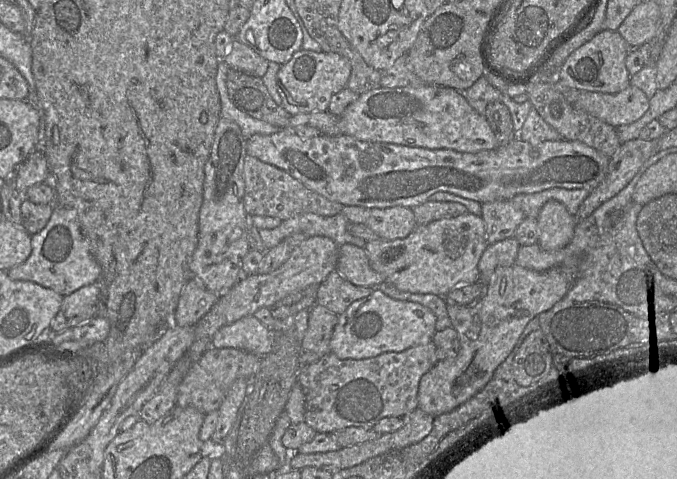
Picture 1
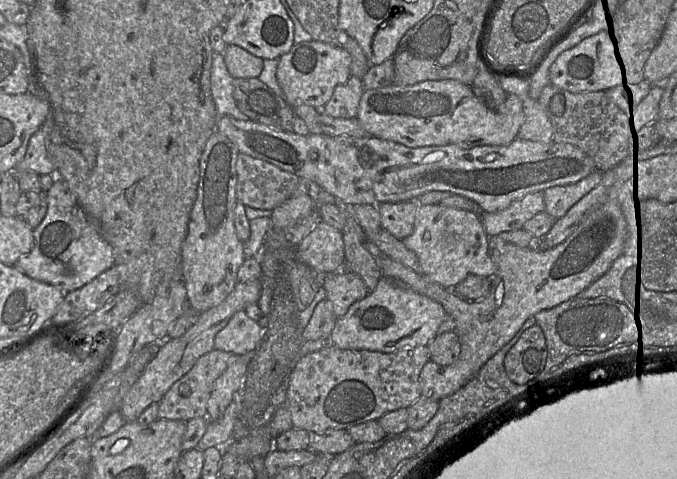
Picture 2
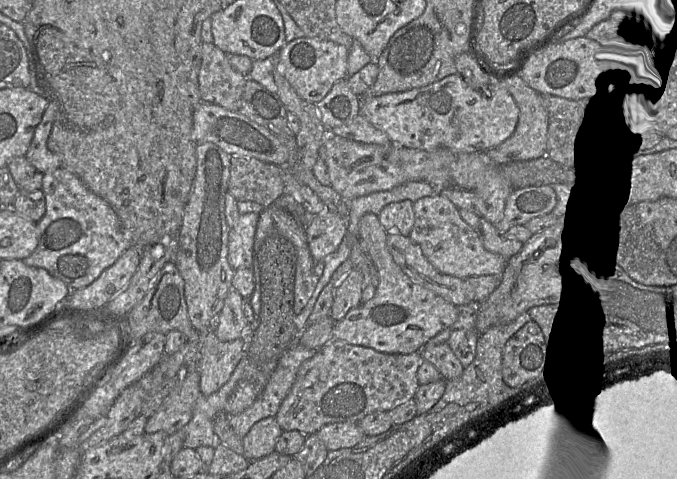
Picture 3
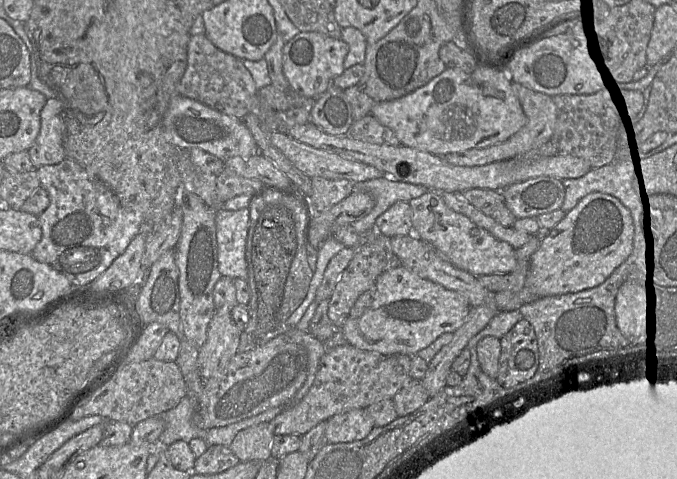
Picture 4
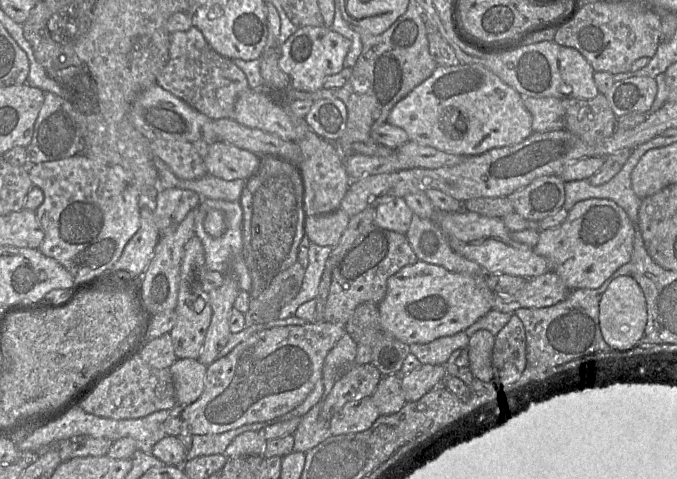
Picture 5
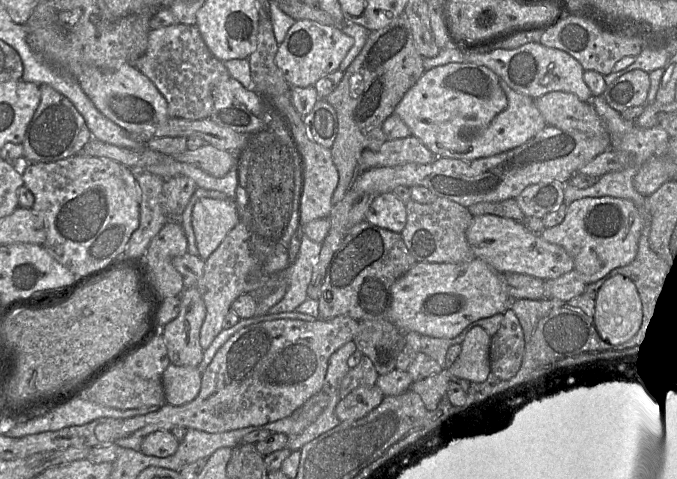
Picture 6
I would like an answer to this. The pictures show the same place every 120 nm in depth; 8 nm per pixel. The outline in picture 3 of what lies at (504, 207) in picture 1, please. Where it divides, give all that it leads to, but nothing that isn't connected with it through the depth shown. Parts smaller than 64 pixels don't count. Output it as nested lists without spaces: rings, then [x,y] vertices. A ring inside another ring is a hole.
[[[556,184],[516,188],[506,201],[503,219],[495,226],[504,233],[512,226],[526,224],[532,218],[552,211],[557,201]]]

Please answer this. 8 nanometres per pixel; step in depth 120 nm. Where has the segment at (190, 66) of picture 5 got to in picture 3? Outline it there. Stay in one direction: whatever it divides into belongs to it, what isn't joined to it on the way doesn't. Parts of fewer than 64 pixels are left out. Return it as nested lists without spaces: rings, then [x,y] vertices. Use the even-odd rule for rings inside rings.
[[[214,43],[202,44],[202,62],[198,75],[202,102],[238,112],[248,75],[232,68],[228,55]]]

